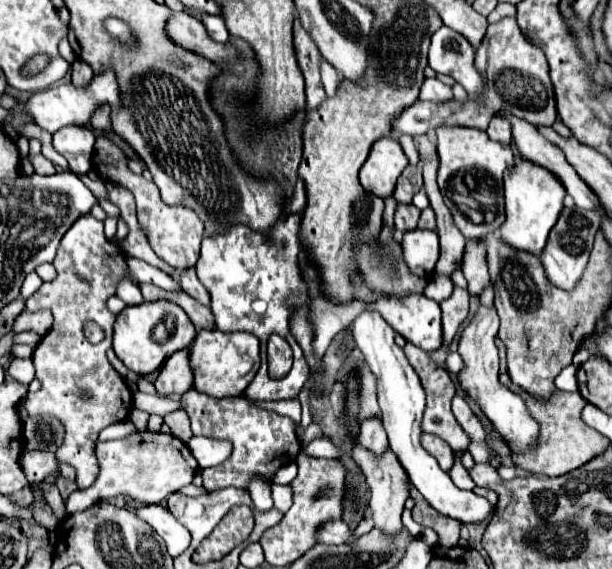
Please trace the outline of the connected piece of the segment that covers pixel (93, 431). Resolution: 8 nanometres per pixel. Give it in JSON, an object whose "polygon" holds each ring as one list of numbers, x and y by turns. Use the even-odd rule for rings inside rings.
{"polygon":[[83,216,75,228,67,230,57,248,55,268,57,278,43,284,31,298,27,298,29,312,51,310,53,326,33,352,33,364,41,388,27,394,23,406,29,416,55,416,63,422,65,440,57,448,57,464,71,464,77,472,75,482,79,490,85,490,97,480,99,474,99,464,95,458,95,442,99,432,129,418,133,408,133,394,125,380,113,370,105,352,111,348,115,323,115,314,107,308,107,298,115,294,121,280,131,280,133,284,137,284,137,280,129,274,125,252,105,238,103,222,93,216],[85,320,93,320,105,330,103,342,91,344,85,338],[83,392,89,392,91,398,83,400]]}

